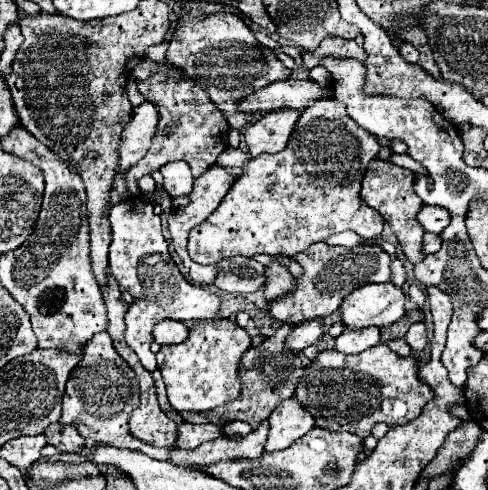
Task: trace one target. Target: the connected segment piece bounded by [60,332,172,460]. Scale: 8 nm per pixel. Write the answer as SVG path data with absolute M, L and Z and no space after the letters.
M108 332L96 334L84 350L82 360L72 370L68 382L66 382L66 394L62 404L62 424L76 424L78 432L92 442L108 444L114 448L130 448L144 452L146 456L152 456L154 460L168 460L168 454L172 448L156 448L150 444L144 444L142 440L136 440L128 432L128 420L132 410L136 410L136 404L140 404L140 388L136 374L128 364L124 364L124 358L112 348L112 338Z

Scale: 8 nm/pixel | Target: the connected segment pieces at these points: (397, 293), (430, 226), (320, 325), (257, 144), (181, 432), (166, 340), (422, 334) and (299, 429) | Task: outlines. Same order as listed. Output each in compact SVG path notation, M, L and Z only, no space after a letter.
M392 282L364 284L344 298L342 322L348 328L390 326L404 316L406 296L400 286Z
M424 206L416 218L426 232L442 232L450 224L450 212L440 206Z
M308 320L308 322L298 324L294 328L294 332L288 336L288 342L286 344L288 344L288 348L292 352L302 352L306 346L314 344L322 336L324 330L326 328L324 328L324 322L322 320Z
M282 108L276 112L268 112L266 116L256 120L254 124L250 124L244 130L244 140L246 140L248 152L252 156L258 156L262 152L274 154L274 152L284 150L298 116L300 116L298 110Z
M182 422L178 424L178 438L176 438L176 446L172 448L184 448L184 450L192 450L192 448L198 448L202 442L208 442L208 440L214 440L214 438L220 438L224 436L224 430L218 426L218 424L188 424L188 422Z
M162 320L160 324L156 324L152 336L160 346L180 344L188 338L188 326L184 322L178 322L178 320Z
M416 322L410 326L408 334L406 334L406 342L410 344L412 352L422 352L426 342L428 342L428 334L426 334L426 324L424 322Z
M292 396L290 400L282 400L270 414L268 422L270 434L266 440L266 452L288 448L294 440L302 438L314 426L310 412L306 412L296 396Z

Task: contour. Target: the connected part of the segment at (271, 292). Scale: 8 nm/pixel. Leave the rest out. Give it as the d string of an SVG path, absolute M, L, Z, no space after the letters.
M274 262L266 268L266 278L268 280L264 284L264 296L268 302L296 290L296 278L284 266L278 266L278 262Z

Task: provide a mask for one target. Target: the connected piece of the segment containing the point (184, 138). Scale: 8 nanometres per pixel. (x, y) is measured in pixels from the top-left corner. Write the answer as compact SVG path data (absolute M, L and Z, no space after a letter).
M186 74L180 76L180 80L172 80L172 76L154 76L150 82L140 82L138 90L142 92L144 98L152 98L150 102L154 102L158 106L160 112L160 124L156 130L156 136L152 140L152 148L150 152L132 168L128 168L128 172L124 172L124 180L128 180L128 192L130 196L138 196L138 178L152 174L154 170L160 170L160 166L164 166L166 162L174 162L174 160L184 160L190 164L192 168L192 176L198 178L200 174L204 174L218 158L218 154L228 146L228 122L224 118L224 114L216 108L216 104L212 104L212 100L208 98L208 94L198 88Z

